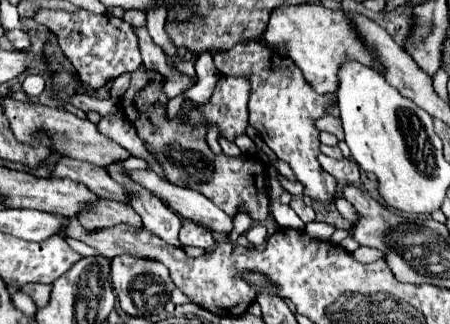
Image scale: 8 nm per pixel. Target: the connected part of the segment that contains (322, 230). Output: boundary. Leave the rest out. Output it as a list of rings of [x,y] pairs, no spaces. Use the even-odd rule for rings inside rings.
[[[313,221],[313,223],[307,223],[305,227],[305,233],[313,239],[329,239],[333,235],[335,227],[327,225],[327,223],[319,223],[319,221]]]

